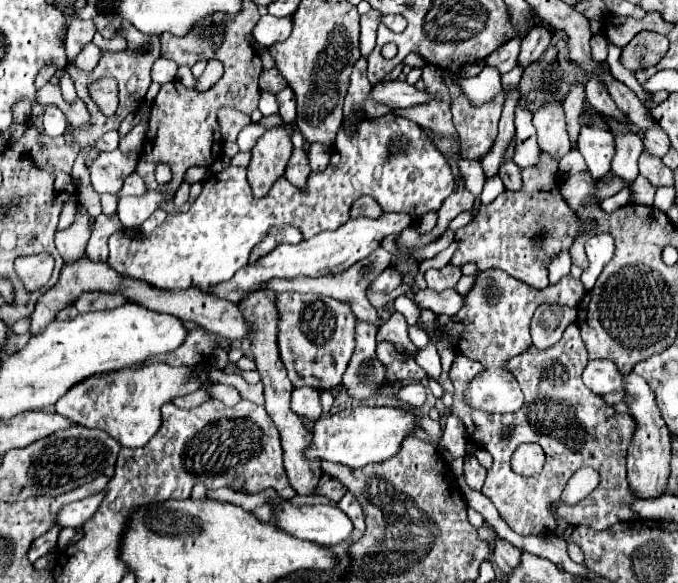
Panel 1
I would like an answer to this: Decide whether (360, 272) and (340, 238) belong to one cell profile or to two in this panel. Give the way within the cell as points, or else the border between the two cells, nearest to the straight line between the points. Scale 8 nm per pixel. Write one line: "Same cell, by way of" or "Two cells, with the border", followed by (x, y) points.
Two cells, with the border (317, 277), (342, 273), (347, 267), (353, 266), (357, 261), (361, 262), (363, 259), (369, 258), (371, 253), (374, 253), (375, 249), (381, 246)

